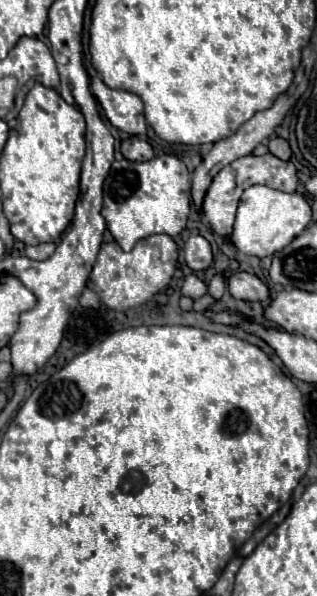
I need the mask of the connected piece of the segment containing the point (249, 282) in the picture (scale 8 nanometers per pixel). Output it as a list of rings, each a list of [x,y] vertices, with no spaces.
[[[234,273],[228,279],[228,289],[232,297],[244,301],[268,301],[268,287],[250,273]]]

